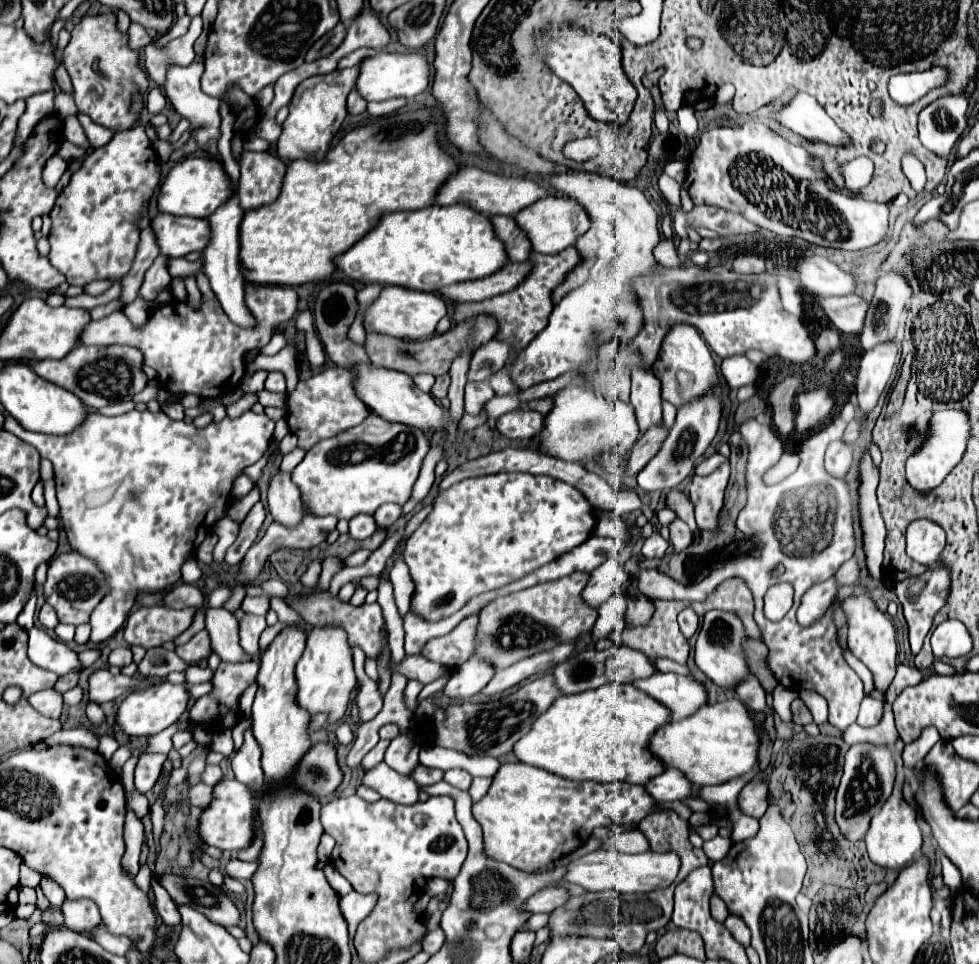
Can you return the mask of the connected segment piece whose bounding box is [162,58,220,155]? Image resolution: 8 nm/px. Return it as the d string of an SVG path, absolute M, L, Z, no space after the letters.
M199 58L199 65L197 67L178 67L178 65L168 65L166 69L166 81L162 85L166 97L172 101L174 109L190 119L192 127L190 131L196 133L196 139L200 141L200 145L204 145L204 149L210 153L210 155L218 155L218 149L216 149L216 143L220 137L218 131L220 131L220 115L218 115L218 105L220 105L220 99L216 97L208 97L202 89L200 89L200 80L204 72L204 58Z

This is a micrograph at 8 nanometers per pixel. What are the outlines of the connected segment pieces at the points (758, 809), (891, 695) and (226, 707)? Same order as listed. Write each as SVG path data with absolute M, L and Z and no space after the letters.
M762 771L740 791L738 795L738 807L746 815L752 817L762 817L768 809L768 783L762 783Z
M900 663L900 665L898 665L898 673L896 673L896 677L894 677L892 685L890 685L888 695L886 695L886 701L888 701L888 703L894 703L894 699L896 699L906 687L918 685L920 681L922 681L922 675L920 675L920 671L918 671L916 667L910 667L910 665Z
M250 661L250 663L220 663L220 667L214 673L214 683L212 683L212 691L204 695L192 705L190 709L190 721L196 725L210 725L210 727L218 727L218 729L232 729L238 719L238 701L242 691L250 685L250 681L256 679L258 673L258 663Z

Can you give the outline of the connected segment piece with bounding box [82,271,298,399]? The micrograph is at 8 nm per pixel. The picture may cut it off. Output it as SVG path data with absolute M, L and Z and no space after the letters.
M200 271L196 275L196 279L198 279L198 289L202 291L202 303L198 309L192 307L188 301L176 301L174 299L174 301L150 311L148 321L142 327L136 327L124 313L118 311L118 313L112 313L100 321L92 321L92 325L88 325L88 329L82 337L82 345L132 345L132 347L140 349L144 353L146 365L158 373L156 381L160 383L160 387L170 391L172 395L192 393L192 395L198 395L200 399L218 399L218 397L234 391L244 377L246 353L252 349L262 349L264 345L268 345L276 327L294 317L296 305L298 305L298 293L292 287L284 287L284 285L246 283L246 305L248 305L252 317L256 319L256 325L254 327L240 327L240 325L234 325L226 317L226 313L222 311L220 301L212 291L206 273Z

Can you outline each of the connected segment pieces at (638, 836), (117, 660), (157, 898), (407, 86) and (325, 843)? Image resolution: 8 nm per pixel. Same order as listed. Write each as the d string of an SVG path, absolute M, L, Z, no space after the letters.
M638 829L628 831L628 833L620 833L616 839L620 841L618 849L624 853L644 853L650 849L648 841L644 841L644 835Z
M118 647L110 653L110 665L118 665L118 667L126 667L132 663L132 651L130 647Z
M152 879L152 891L154 891L154 907L156 907L156 913L162 917L162 921L170 927L180 925L180 913L176 903L156 879Z
M378 51L374 57L362 63L362 71L356 81L356 89L366 101L384 101L392 97L410 99L426 91L428 85L430 85L430 61L424 51L410 51L410 53Z
M322 835L322 841L320 841L320 844L317 849L317 855L318 859L320 861L320 867L324 867L326 863L330 860L332 850L334 849L334 839L330 837L330 835Z

